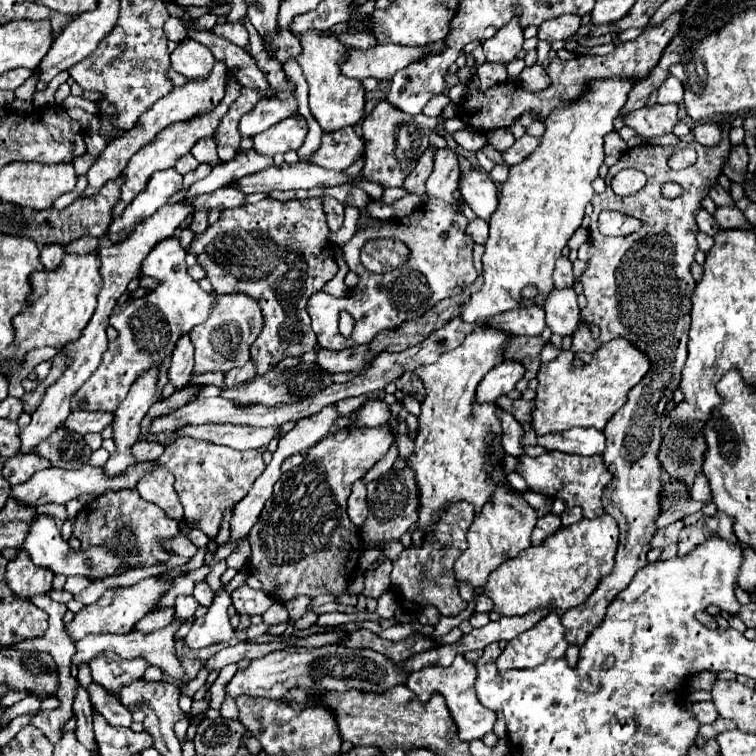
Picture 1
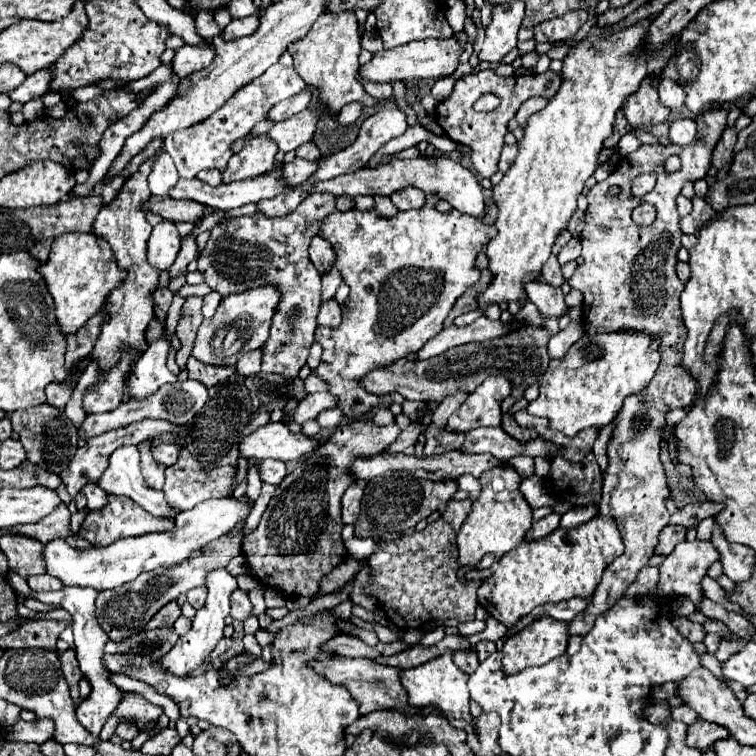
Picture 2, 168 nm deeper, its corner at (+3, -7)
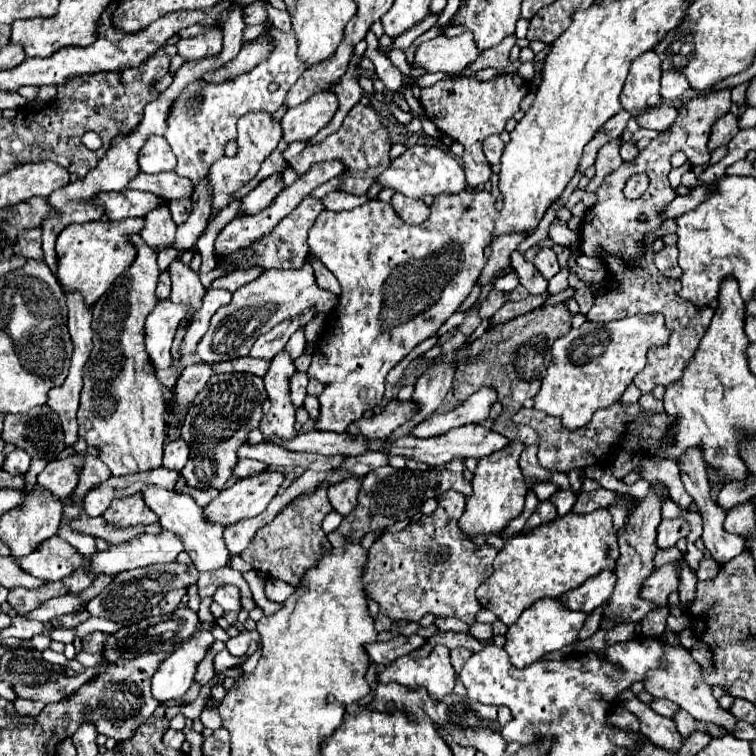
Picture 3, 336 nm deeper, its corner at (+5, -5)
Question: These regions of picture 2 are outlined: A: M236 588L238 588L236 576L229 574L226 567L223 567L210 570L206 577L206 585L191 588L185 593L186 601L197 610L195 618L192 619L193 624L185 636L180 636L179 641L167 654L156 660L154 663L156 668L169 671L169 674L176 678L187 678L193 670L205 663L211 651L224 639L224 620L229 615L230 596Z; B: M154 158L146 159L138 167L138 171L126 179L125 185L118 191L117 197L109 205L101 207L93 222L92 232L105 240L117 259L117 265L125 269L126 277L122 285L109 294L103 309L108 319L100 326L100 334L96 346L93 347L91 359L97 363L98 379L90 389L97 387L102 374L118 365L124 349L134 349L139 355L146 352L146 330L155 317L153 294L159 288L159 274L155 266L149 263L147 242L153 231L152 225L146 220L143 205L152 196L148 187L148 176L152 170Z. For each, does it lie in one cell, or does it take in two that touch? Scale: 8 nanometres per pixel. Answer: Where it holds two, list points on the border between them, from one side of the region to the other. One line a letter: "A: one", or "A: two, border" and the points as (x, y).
A: two, border (206, 585), (208, 592), (206, 598), (197, 610)
B: one

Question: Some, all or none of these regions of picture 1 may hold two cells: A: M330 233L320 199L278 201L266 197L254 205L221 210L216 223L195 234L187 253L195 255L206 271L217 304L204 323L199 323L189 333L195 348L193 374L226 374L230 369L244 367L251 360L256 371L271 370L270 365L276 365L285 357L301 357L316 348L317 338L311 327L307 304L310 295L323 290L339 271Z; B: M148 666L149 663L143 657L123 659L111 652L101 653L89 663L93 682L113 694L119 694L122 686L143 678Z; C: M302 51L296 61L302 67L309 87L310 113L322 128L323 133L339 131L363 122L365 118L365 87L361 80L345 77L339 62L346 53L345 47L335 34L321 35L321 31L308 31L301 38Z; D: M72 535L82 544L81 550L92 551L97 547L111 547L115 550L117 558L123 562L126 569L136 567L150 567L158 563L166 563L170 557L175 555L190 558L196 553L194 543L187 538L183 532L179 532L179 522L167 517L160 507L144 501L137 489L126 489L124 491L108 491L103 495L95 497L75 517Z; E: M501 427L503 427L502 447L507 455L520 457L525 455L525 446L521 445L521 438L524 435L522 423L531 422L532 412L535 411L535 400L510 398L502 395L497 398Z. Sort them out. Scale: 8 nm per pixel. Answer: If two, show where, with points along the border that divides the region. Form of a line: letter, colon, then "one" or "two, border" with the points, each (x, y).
A: two, border (216, 296), (243, 292), (259, 305), (262, 326), (249, 346), (251, 359)
B: one
C: one
D: two, border (179, 532), (164, 544), (173, 554)
E: two, border (500, 409), (508, 412), (521, 423)

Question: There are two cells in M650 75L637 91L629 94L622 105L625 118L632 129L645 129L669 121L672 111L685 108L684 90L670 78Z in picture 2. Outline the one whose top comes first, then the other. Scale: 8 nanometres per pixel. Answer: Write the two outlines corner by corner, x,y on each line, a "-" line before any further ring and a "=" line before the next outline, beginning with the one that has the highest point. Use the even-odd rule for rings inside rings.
650,75
644,81
637,91
629,94
622,105
625,118
629,121
632,129
645,129
655,124
661,124
669,121
672,116
672,110
665,105
661,105
658,94
658,84
660,78
657,75
=
662,77
660,79
658,94
661,105
667,106
672,111
685,108
685,92
677,82
673,82
670,78

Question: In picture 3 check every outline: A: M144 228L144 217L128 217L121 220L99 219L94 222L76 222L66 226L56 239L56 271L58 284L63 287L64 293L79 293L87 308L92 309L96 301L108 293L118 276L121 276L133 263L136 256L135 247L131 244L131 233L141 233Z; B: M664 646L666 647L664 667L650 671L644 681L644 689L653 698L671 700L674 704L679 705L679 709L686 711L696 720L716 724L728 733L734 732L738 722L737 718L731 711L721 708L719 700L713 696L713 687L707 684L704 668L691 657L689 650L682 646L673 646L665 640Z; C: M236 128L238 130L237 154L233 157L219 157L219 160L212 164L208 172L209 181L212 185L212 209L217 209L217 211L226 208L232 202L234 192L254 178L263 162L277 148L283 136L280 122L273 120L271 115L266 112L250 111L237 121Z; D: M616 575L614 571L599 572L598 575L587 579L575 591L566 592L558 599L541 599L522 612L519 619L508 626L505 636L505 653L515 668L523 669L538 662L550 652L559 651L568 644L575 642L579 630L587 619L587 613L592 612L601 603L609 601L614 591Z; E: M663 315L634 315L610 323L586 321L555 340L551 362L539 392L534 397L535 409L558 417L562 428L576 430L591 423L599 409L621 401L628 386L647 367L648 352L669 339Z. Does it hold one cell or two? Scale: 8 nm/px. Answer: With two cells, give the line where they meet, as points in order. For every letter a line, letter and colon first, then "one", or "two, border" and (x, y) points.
A: one
B: one
C: one
D: two, border (558, 599), (567, 609), (580, 610), (586, 613)
E: one

